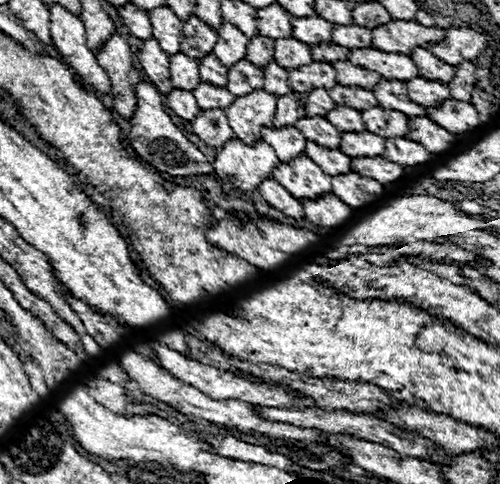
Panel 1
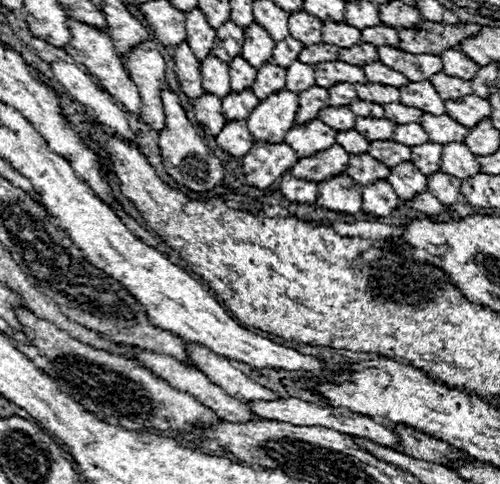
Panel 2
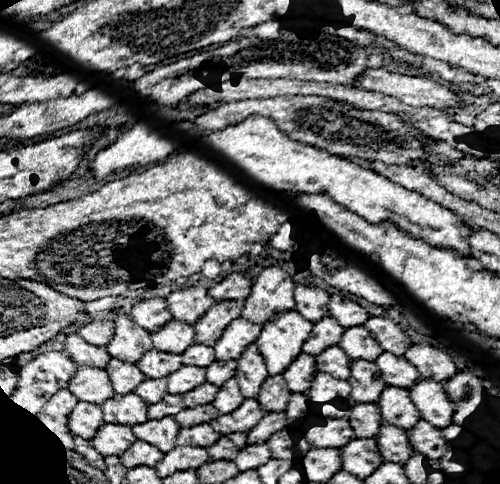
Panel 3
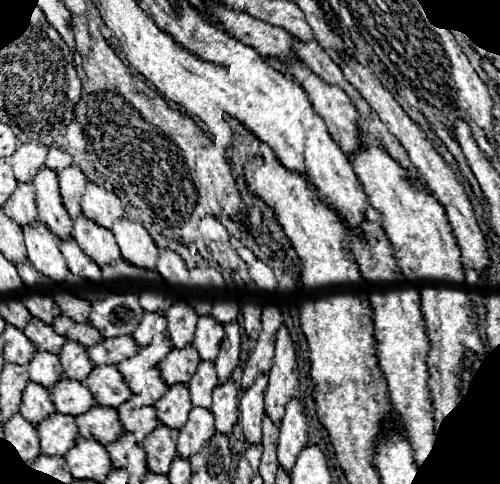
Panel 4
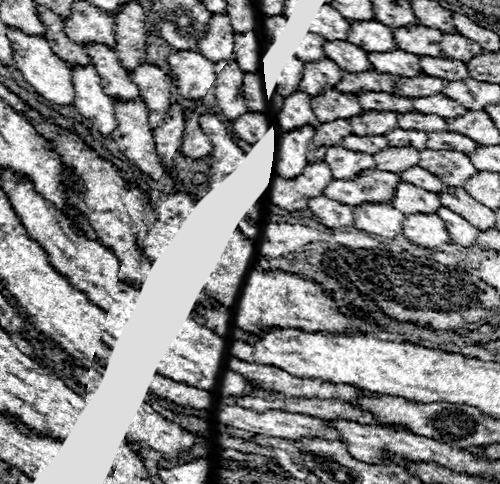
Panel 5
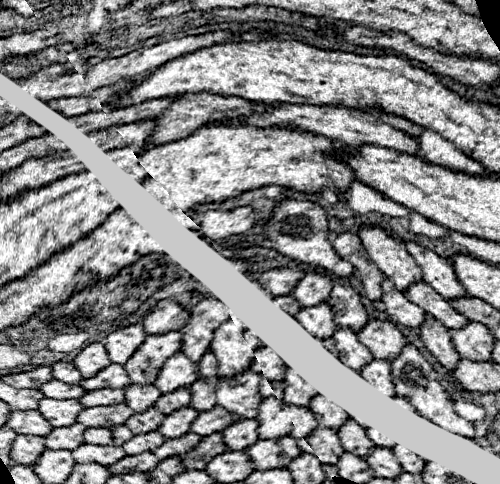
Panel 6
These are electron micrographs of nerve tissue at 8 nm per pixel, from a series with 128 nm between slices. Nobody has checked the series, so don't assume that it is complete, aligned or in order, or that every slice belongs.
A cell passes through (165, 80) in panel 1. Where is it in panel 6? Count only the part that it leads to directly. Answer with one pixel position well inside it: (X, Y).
(348, 311)

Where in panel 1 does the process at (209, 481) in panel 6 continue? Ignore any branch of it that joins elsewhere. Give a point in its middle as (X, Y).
(309, 30)

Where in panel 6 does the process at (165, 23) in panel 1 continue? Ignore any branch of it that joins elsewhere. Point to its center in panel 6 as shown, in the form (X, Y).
(352, 353)

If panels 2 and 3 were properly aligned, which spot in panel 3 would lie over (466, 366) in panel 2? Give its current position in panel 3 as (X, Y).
(2, 221)

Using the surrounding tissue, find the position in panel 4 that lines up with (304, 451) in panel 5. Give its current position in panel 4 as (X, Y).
(324, 4)

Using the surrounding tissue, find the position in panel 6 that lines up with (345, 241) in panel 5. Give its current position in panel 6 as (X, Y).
(150, 304)

